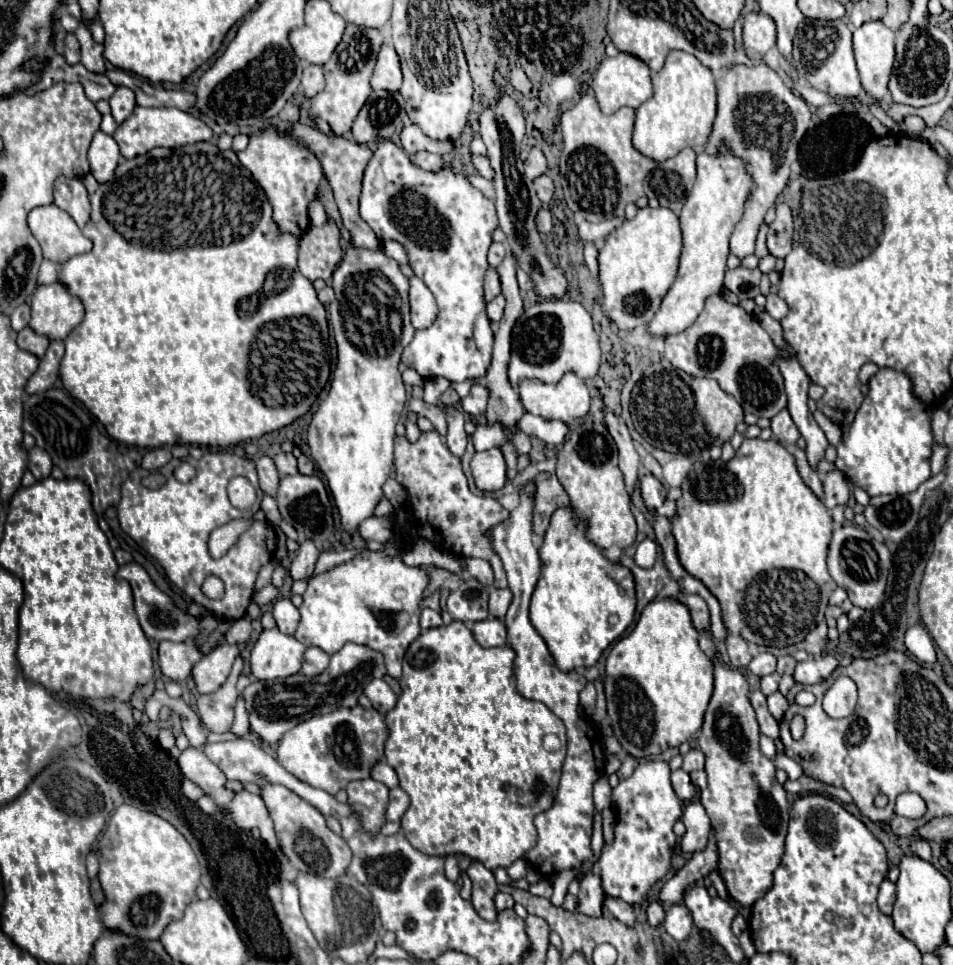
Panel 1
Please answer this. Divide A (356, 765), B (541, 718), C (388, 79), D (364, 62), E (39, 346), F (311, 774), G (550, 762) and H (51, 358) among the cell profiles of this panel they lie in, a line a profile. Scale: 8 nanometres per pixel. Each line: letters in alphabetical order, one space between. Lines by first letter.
A F
B G
C
D
E
H

